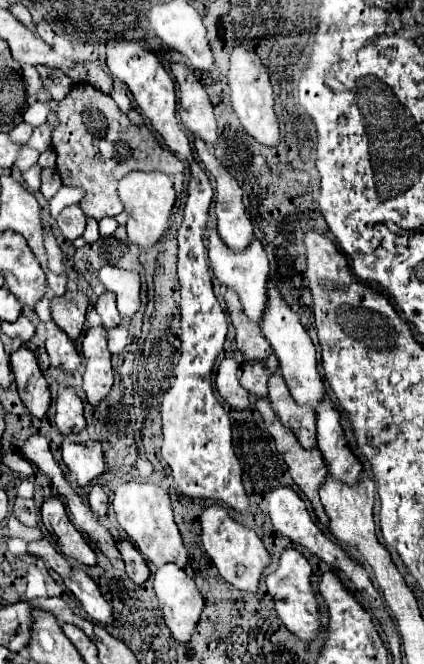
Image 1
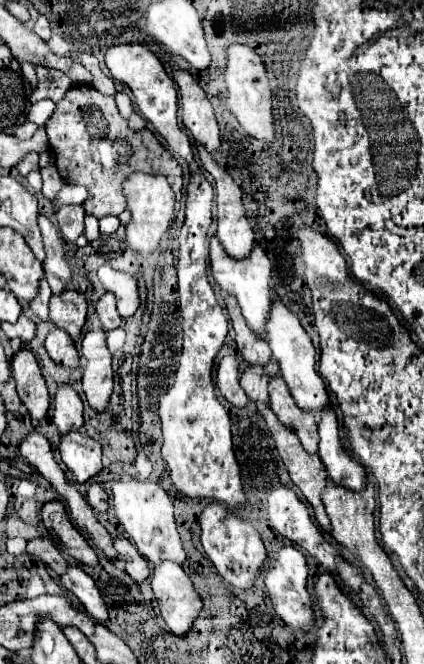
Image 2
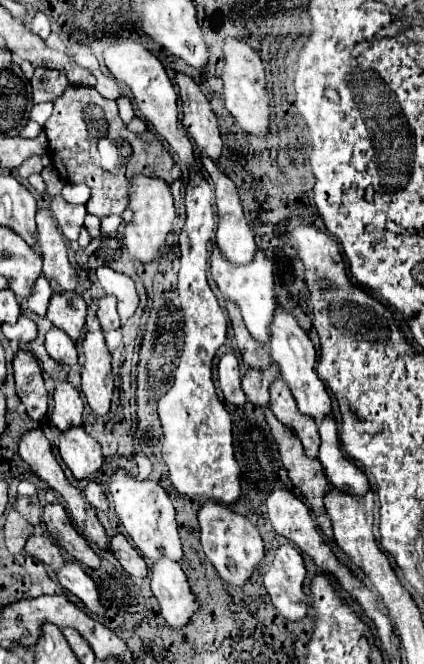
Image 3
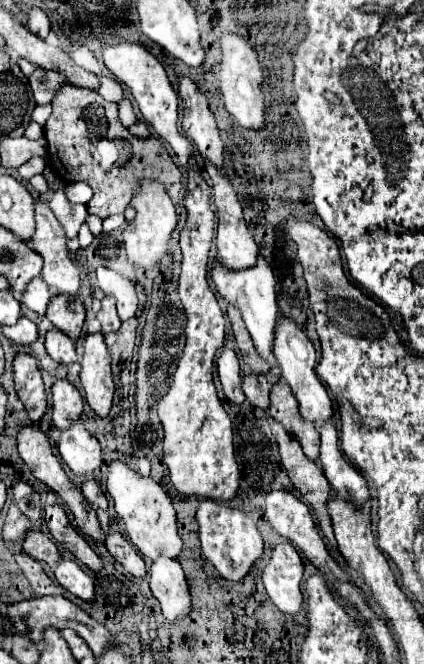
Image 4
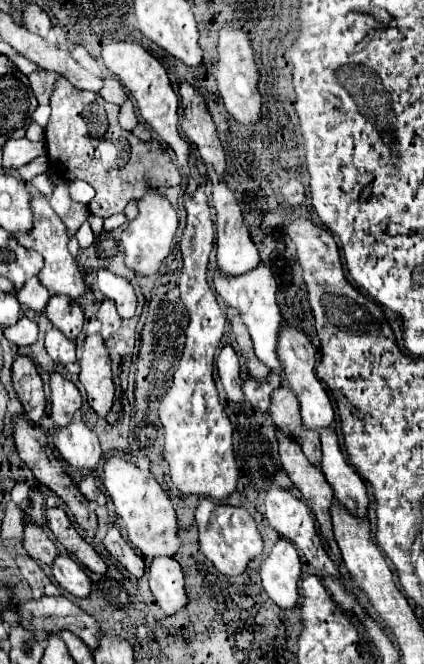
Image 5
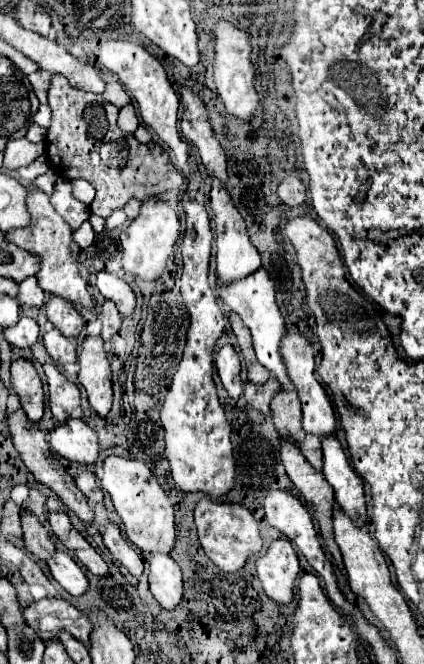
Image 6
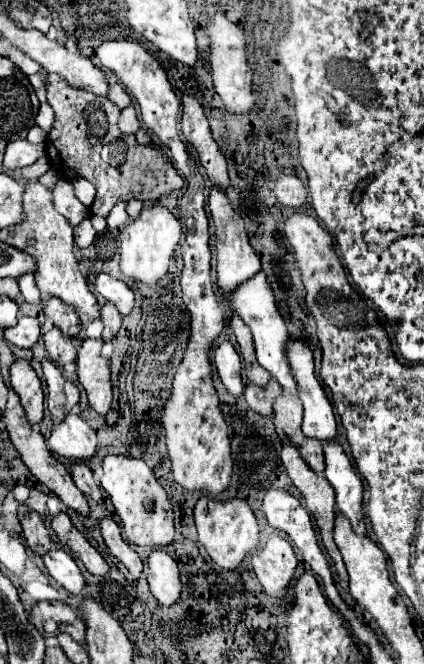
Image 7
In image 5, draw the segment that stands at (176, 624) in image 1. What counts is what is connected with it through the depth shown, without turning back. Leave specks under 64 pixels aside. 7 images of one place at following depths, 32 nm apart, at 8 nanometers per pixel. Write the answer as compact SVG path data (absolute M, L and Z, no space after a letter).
M158 556L150 564L150 590L166 616L174 616L188 604L184 574L174 558Z

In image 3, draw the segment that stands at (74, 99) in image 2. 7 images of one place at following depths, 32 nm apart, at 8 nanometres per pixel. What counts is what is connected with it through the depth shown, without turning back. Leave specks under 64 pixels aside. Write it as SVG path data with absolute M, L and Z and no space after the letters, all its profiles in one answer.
M68 86L66 92L54 102L54 112L44 124L44 132L50 142L52 164L64 182L86 184L90 188L90 200L86 202L88 214L98 218L110 214L122 214L128 206L126 182L134 174L146 174L172 182L180 178L180 168L164 148L164 144L152 134L134 134L126 128L118 116L116 100L100 96L90 86Z

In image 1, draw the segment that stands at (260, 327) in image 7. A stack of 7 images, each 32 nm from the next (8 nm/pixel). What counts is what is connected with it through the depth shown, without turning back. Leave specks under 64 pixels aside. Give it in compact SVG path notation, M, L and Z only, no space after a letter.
M210 230L208 256L210 256L210 268L212 268L214 276L218 278L218 282L226 288L236 290L240 294L244 314L250 320L260 322L260 318L264 314L264 306L266 306L266 284L268 284L268 276L270 276L268 256L266 256L260 240L252 238L252 242L248 244L248 250L244 250L244 254L236 254L234 250L228 250L228 246L224 246L224 242L220 242L220 236L216 230Z

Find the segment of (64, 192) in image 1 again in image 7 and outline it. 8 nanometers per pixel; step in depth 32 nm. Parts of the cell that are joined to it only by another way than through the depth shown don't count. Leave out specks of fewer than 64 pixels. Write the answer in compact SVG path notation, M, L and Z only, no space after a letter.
M82 178L74 180L72 184L74 184L74 194L76 194L76 198L78 198L86 208L90 208L90 206L92 206L92 202L94 202L96 188L94 188L88 180L82 180Z

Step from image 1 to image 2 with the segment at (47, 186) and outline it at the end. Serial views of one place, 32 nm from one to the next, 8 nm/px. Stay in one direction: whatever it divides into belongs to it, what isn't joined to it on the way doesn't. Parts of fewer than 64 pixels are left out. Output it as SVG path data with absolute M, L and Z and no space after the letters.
M42 170L42 194L46 198L52 200L62 186L64 186L64 180L60 178L58 170Z

